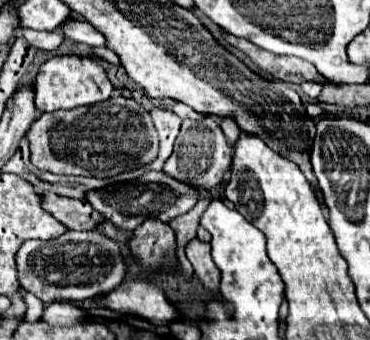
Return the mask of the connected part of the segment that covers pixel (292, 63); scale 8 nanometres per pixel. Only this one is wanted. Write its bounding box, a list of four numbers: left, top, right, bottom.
[226,35,326,83]

